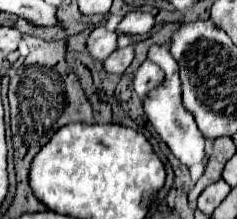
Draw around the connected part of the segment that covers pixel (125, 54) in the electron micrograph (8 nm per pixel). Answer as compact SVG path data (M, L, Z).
M124 47L124 49L116 49L106 61L104 61L104 69L108 73L116 73L116 75L122 75L126 71L126 61L128 65L132 63L134 59L134 47Z

